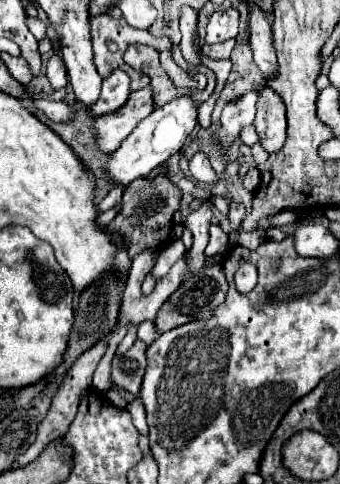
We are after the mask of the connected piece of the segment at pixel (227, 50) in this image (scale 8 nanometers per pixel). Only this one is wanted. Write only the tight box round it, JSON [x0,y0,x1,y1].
[201,39,235,59]

